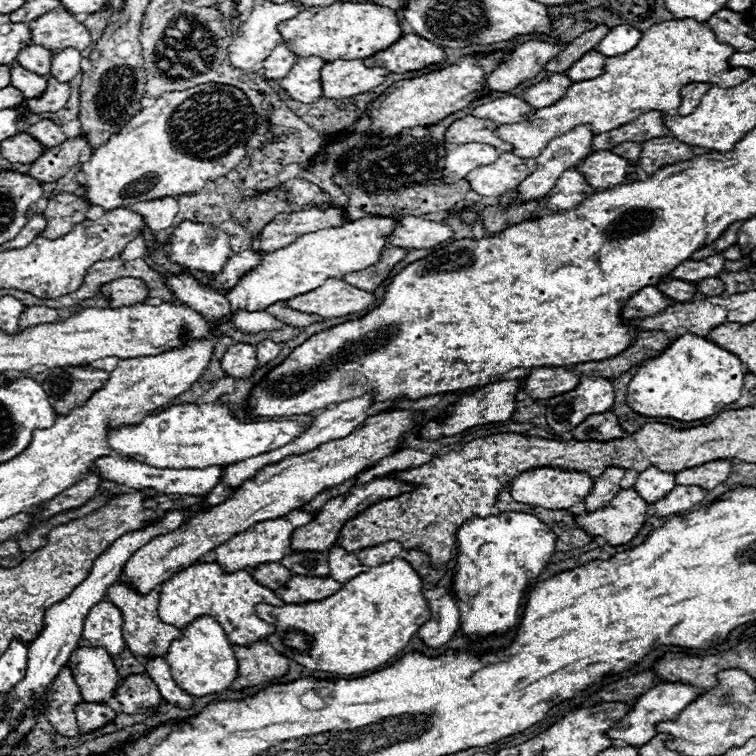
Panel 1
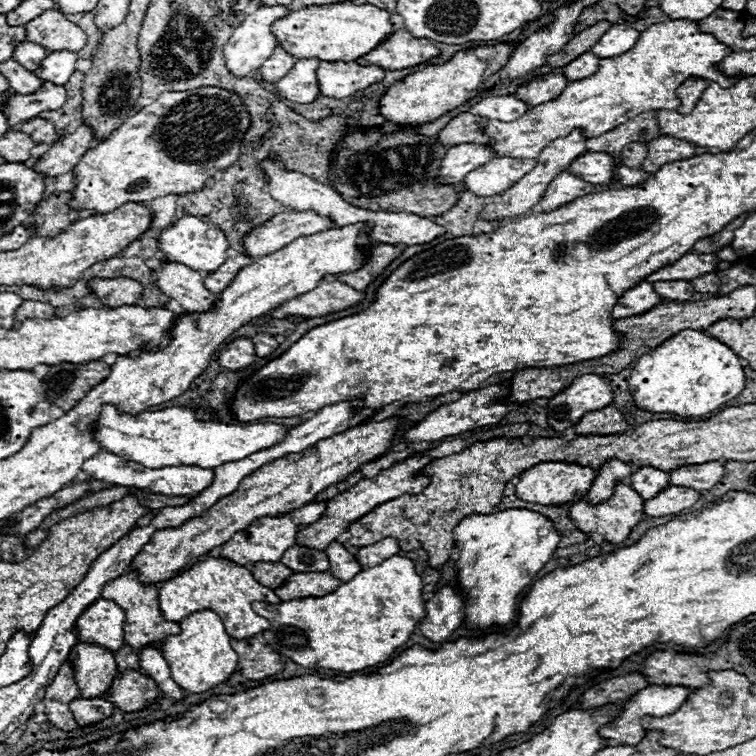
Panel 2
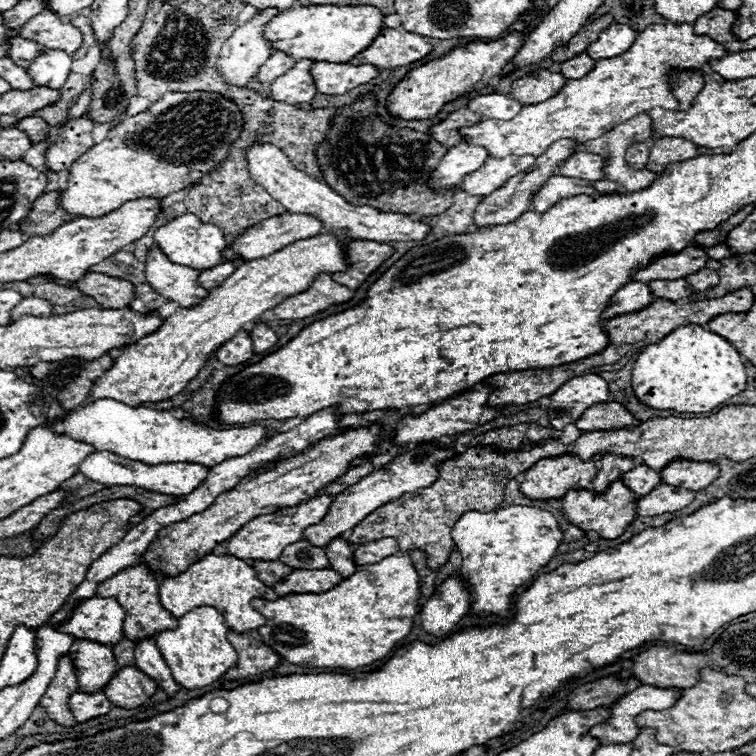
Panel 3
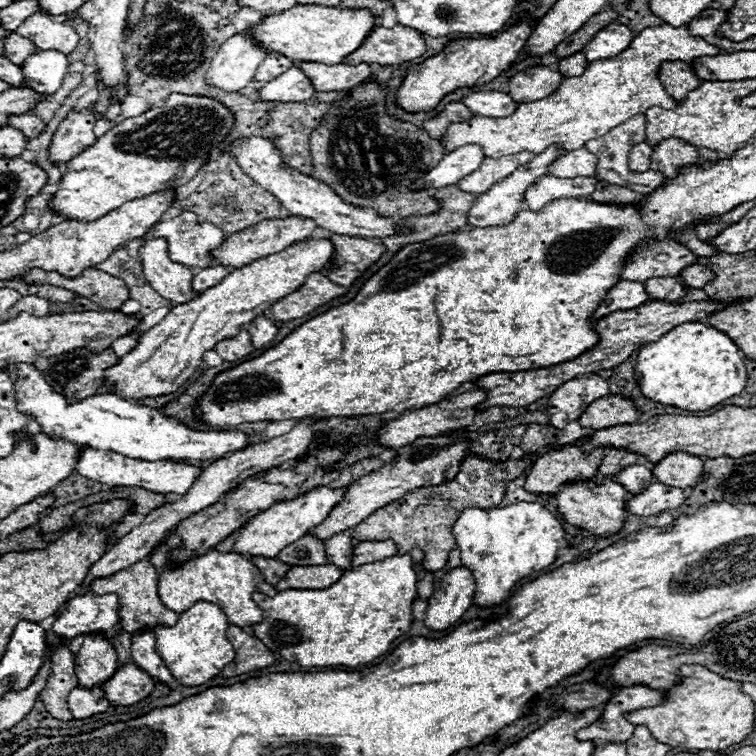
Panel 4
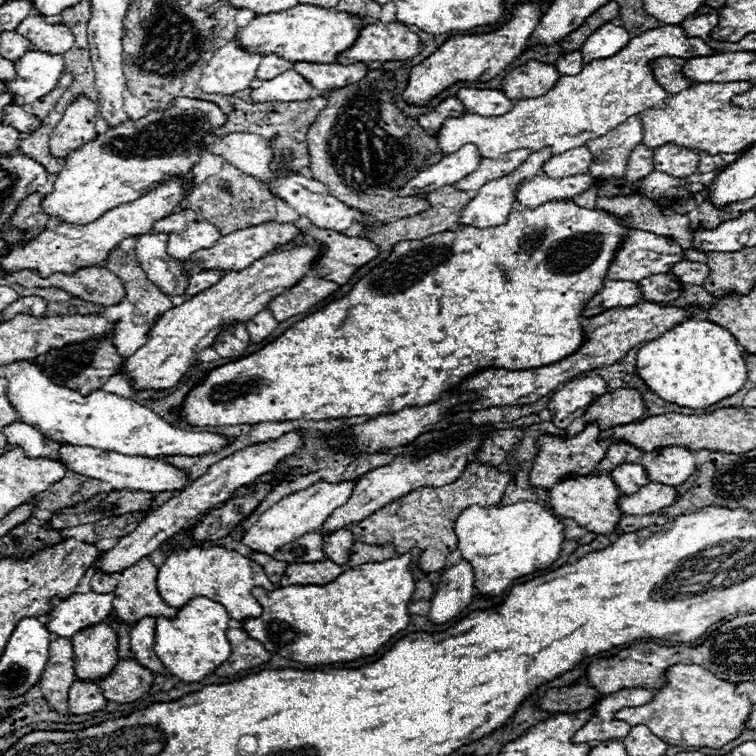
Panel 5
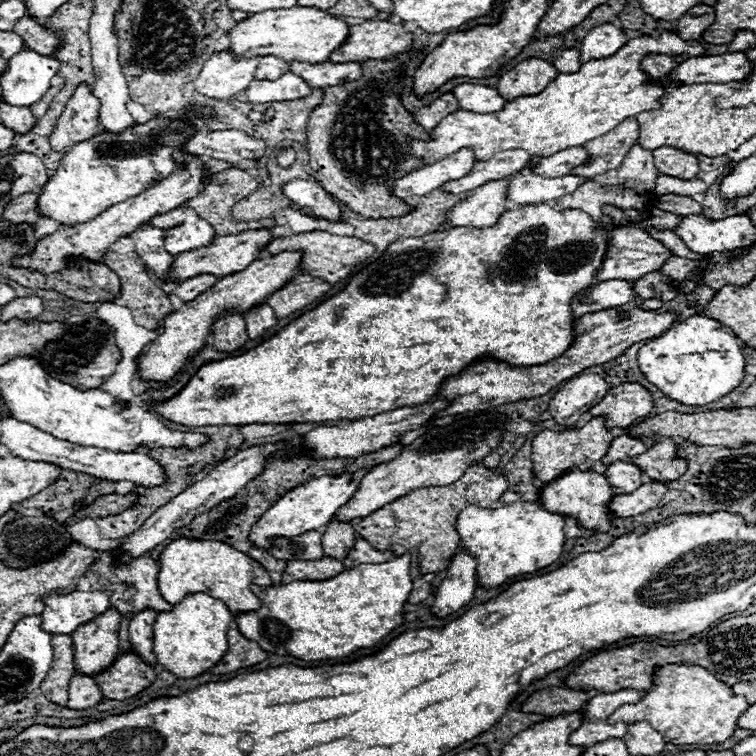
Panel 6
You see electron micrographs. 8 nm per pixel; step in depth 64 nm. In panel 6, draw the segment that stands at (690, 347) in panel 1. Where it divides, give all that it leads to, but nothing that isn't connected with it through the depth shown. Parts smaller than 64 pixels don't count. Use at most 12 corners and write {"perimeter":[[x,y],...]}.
{"perimeter":[[690,316],[638,350],[666,398],[704,406],[744,378],[742,344]]}

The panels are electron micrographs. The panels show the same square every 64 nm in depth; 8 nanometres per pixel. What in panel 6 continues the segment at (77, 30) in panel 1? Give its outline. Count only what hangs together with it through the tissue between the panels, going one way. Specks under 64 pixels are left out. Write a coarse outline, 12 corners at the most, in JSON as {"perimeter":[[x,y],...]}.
{"perimeter":[[24,16],[14,32],[34,52],[54,54],[58,34]]}

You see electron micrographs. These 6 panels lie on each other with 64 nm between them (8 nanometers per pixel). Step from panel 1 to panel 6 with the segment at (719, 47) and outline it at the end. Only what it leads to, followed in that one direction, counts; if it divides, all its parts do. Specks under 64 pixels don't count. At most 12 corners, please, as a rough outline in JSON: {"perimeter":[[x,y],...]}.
{"perimeter":[[676,32],[558,74],[494,114],[458,110],[412,142],[426,164],[582,146],[666,94],[650,54],[702,56]]}

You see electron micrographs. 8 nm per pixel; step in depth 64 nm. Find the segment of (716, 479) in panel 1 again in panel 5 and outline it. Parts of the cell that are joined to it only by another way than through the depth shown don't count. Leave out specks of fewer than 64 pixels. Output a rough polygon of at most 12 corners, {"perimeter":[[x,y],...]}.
{"perimeter":[[684,448],[644,454],[650,482],[680,486],[696,472]]}

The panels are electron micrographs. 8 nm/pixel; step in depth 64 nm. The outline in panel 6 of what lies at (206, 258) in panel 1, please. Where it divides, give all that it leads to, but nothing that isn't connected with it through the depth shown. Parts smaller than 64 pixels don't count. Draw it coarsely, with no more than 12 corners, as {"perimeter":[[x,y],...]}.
{"perimeter":[[192,208],[180,226],[166,230],[172,256],[208,246],[214,228]]}

